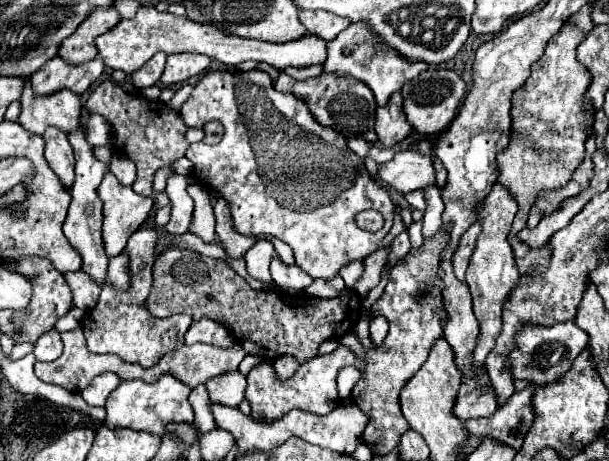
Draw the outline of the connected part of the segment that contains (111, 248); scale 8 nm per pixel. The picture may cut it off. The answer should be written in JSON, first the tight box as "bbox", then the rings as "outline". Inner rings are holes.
{"bbox":[97,171,155,257],"outline":[[[111,171],[105,173],[101,185],[97,187],[97,195],[103,201],[103,243],[105,243],[105,253],[107,253],[107,257],[115,257],[123,251],[129,235],[135,233],[139,229],[139,225],[149,217],[155,201],[151,197],[141,197],[131,187],[123,187]]]}

